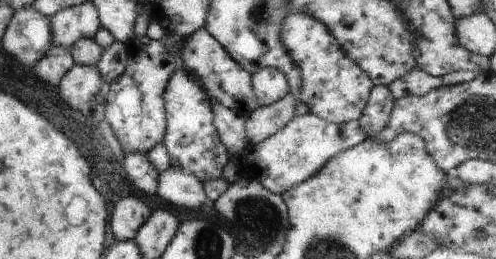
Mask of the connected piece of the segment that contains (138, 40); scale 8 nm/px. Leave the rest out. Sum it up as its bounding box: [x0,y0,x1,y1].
[104,36,179,151]

